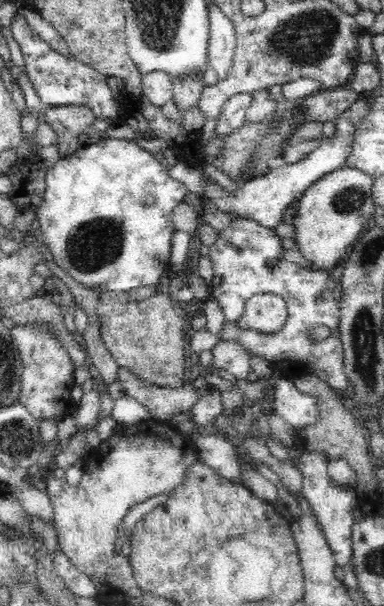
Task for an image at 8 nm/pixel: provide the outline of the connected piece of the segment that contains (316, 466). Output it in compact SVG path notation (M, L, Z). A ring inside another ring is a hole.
M300 449L300 454L295 458L294 464L300 470L303 479L302 493L309 501L313 515L317 517L317 523L323 531L324 537L333 551L337 565L345 566L352 558L353 541L350 540L350 531L358 517L356 491L345 490L339 486L333 486L329 473L327 473L328 458L321 452L307 452Z

